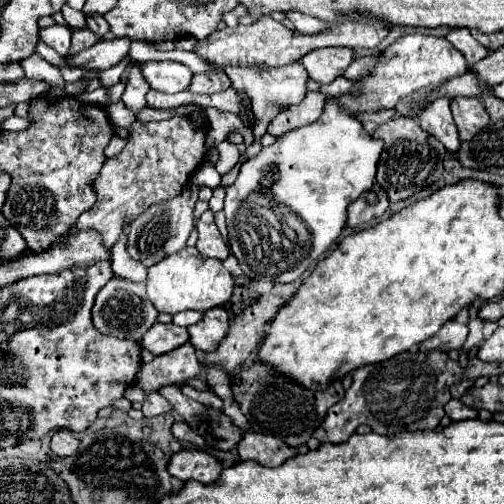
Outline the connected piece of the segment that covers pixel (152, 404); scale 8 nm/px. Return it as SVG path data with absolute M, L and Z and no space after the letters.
M158 392L146 394L146 398L142 402L142 414L144 416L158 416L158 414L164 414L170 410L172 410L170 402L166 402L166 398L162 398Z

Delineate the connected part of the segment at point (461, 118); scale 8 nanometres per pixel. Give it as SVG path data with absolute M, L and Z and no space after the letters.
M454 98L450 102L452 114L460 132L460 140L472 140L486 124L488 124L488 112L480 98Z

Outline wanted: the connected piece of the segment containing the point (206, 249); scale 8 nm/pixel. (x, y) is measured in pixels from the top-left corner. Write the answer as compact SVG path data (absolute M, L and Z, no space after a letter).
M206 210L200 216L200 220L196 222L196 230L198 230L198 242L196 242L198 252L206 258L226 260L230 250L228 250L222 234L218 232L218 228L214 224L214 212L212 210Z

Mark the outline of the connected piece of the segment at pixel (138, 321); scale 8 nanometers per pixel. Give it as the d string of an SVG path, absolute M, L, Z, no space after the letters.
M114 276L98 292L96 304L92 308L92 320L94 320L94 326L98 332L110 334L116 338L132 338L136 342L142 340L142 336L156 322L156 318L158 318L158 310L152 306L152 302L148 302L146 286L130 282L130 280L120 278L120 276Z

